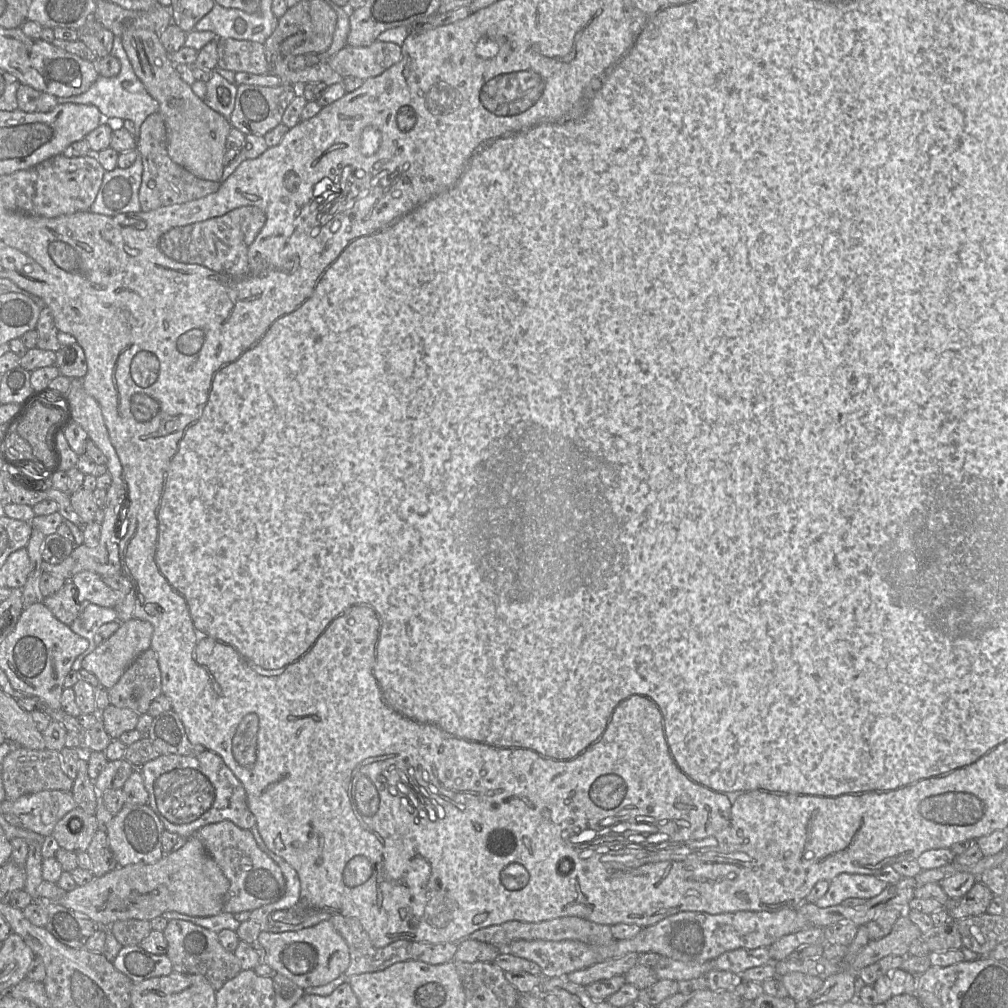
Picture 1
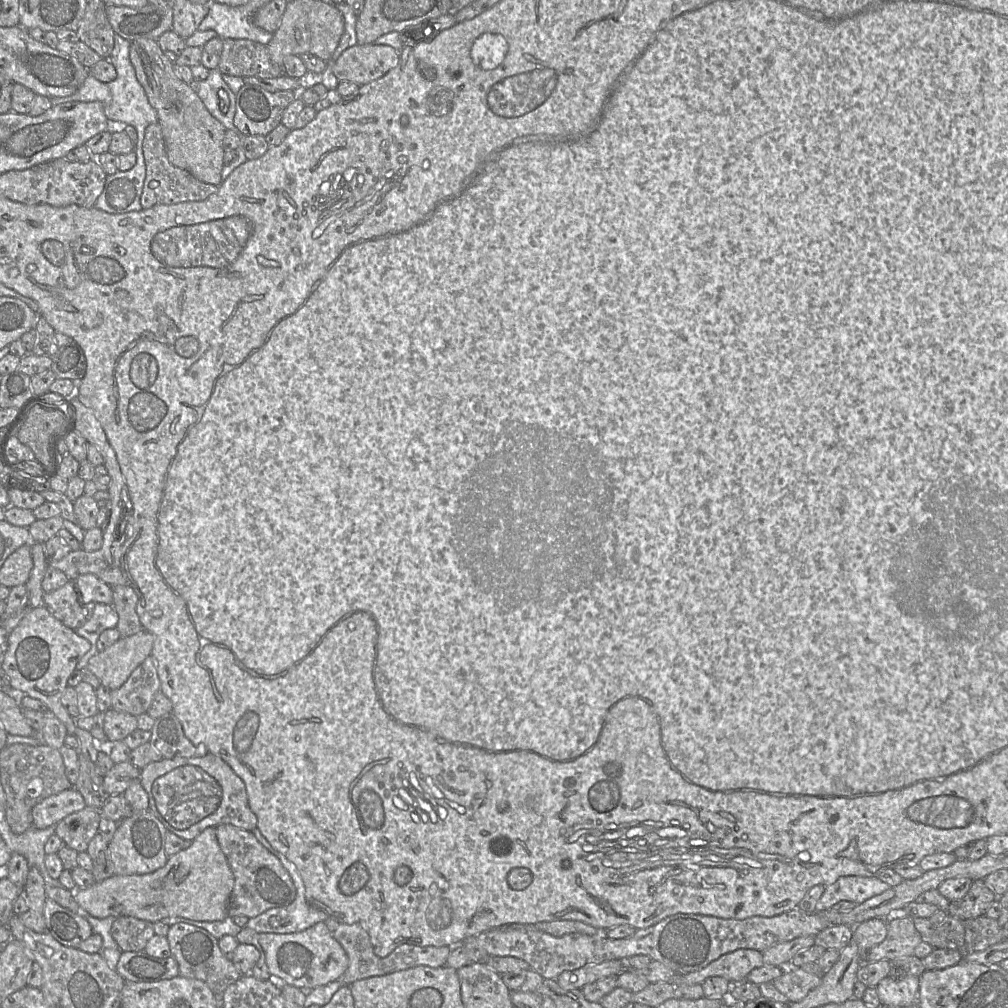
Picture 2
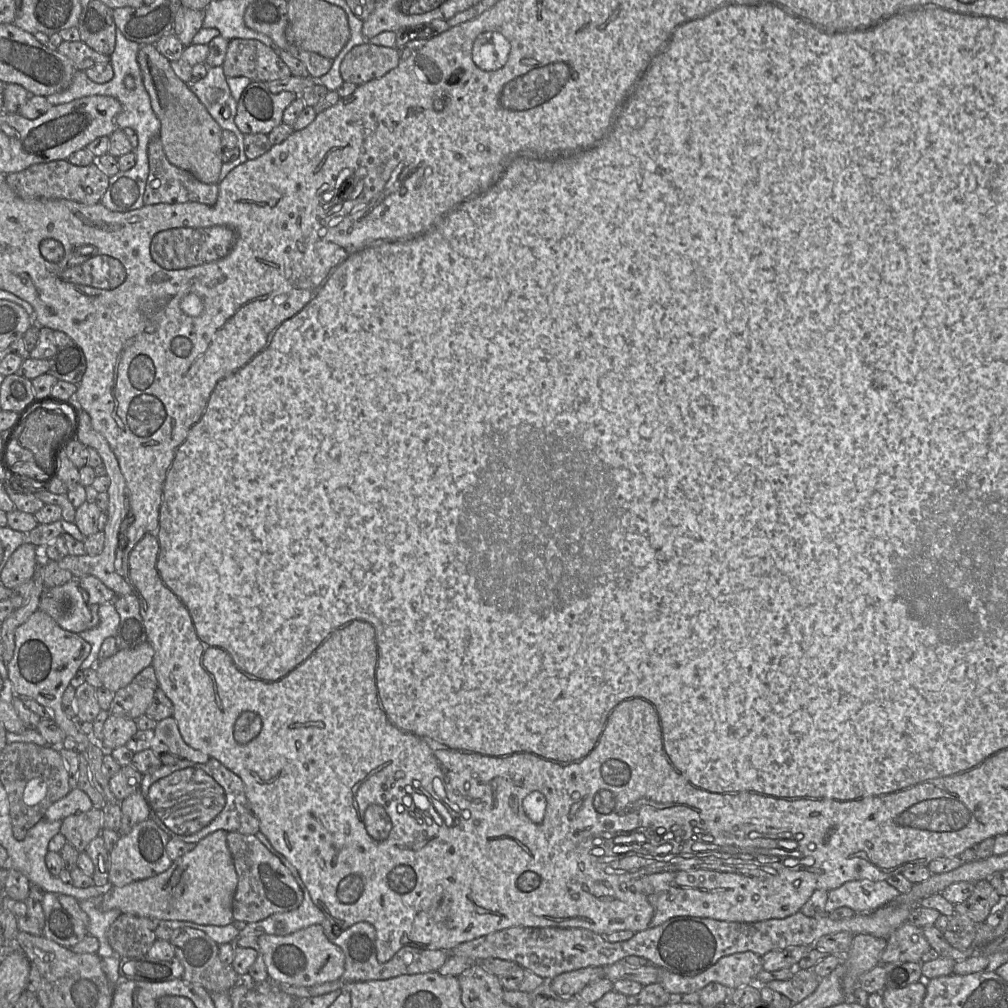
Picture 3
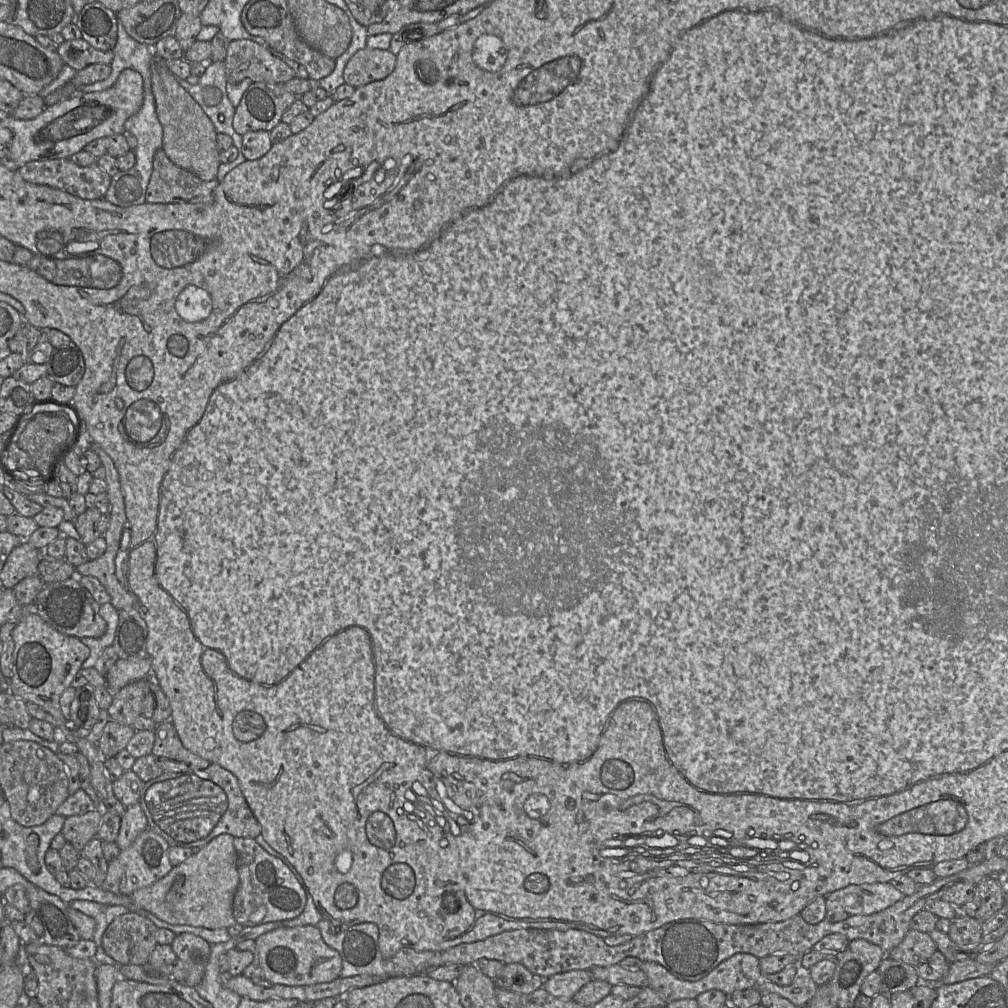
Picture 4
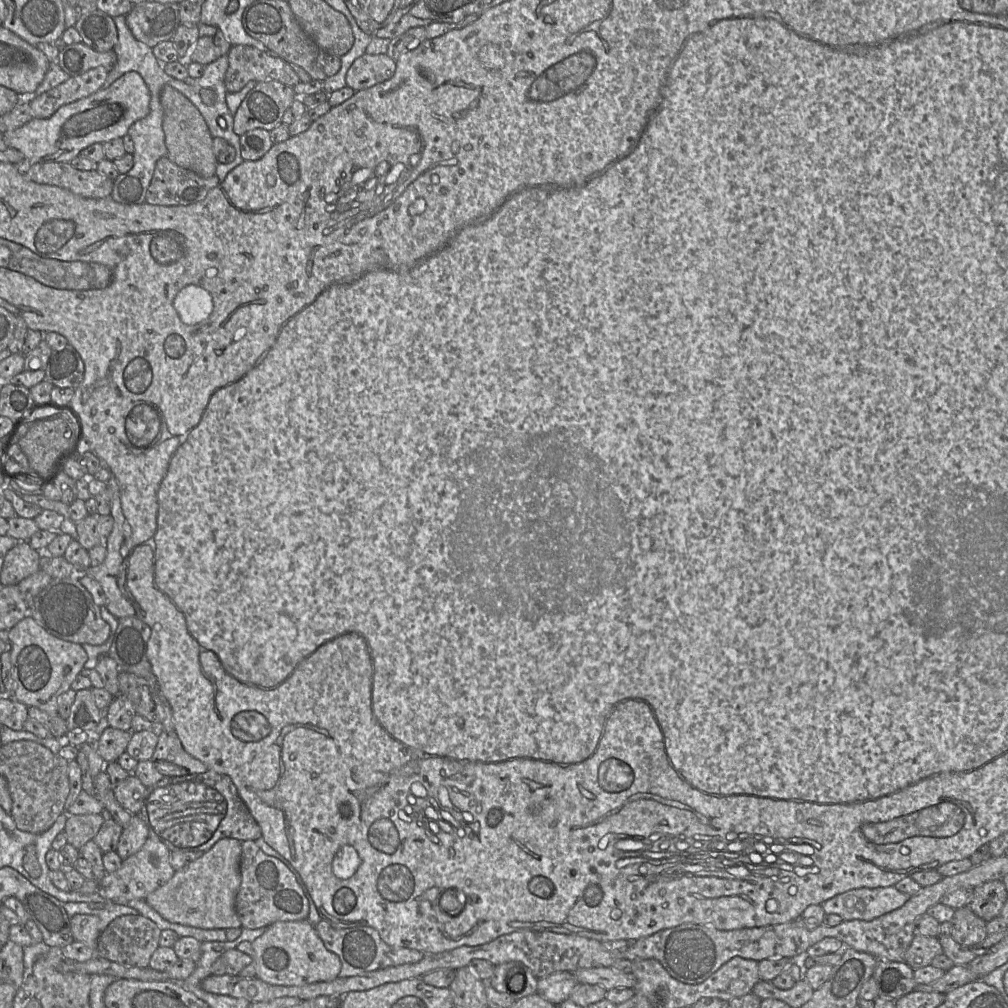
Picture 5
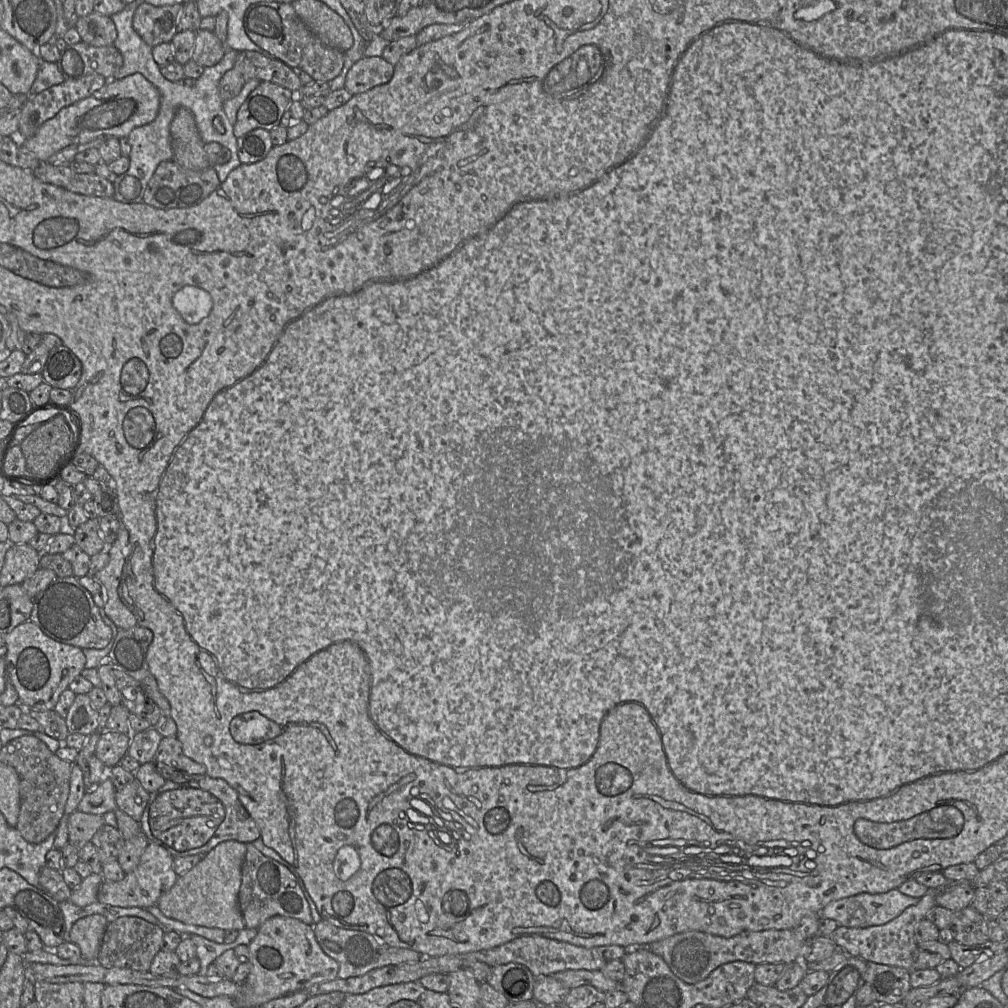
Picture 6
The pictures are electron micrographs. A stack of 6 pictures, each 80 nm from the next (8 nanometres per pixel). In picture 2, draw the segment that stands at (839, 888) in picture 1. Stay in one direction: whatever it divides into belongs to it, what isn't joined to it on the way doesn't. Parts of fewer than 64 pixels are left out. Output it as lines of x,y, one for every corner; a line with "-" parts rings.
843,876
826,885
817,903
817,913
832,908
840,901
852,901
856,905
879,895
891,886
877,877

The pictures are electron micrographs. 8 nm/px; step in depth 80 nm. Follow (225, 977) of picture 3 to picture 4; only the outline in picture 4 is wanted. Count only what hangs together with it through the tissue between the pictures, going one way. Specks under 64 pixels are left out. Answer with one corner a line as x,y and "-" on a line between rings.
184,932
176,935
171,947
187,969
184,983
195,987
204,976
210,957
211,944
195,934

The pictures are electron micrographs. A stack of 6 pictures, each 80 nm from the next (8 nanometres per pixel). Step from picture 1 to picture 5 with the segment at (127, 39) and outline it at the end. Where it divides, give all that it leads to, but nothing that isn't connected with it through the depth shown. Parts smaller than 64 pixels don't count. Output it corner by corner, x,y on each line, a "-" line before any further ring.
169,85
161,89
160,103
163,109
162,127
167,157
176,165
201,177
208,178
215,175
218,160
213,152
213,137
199,110
182,93

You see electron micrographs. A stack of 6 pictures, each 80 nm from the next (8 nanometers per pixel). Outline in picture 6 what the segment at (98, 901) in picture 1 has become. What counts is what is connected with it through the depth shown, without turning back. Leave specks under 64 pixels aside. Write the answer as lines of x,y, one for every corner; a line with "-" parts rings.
229,840
218,844
191,870
177,878
174,886
157,903
162,913
185,924
220,928
225,931
245,928
238,894
242,882
242,865
246,844

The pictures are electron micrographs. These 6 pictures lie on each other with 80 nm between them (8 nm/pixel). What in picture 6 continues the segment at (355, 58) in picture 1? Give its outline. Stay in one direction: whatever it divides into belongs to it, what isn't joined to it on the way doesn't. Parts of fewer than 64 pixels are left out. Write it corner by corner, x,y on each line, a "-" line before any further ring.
363,56
349,69
345,79
345,88
352,95
360,94
387,83
393,74
394,65
387,62
382,56

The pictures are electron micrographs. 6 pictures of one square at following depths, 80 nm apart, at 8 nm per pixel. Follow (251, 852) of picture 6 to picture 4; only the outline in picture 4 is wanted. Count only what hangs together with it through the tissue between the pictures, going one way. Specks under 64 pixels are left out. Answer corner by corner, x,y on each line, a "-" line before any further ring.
234,838
239,885
233,900
233,916
243,927
289,920
302,913
305,892
293,872
278,858
270,855
253,838

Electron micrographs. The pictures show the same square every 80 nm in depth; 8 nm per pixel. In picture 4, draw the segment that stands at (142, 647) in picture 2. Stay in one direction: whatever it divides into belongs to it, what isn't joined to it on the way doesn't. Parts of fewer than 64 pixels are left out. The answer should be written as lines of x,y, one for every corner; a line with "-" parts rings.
149,656
138,660
119,658
105,676
106,686
112,693
117,693
127,684
151,676
151,672

